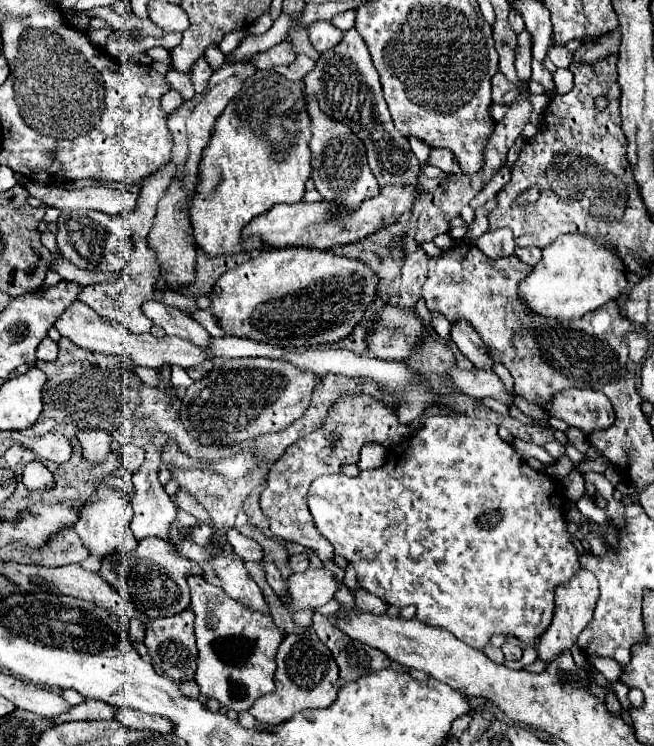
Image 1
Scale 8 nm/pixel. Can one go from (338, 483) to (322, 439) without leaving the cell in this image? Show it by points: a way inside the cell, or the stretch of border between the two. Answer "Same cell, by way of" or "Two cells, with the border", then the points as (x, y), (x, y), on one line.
Two cells, with the border (335, 555), (333, 545), (315, 526), (307, 504), (307, 494), (314, 479), (322, 475), (341, 472)

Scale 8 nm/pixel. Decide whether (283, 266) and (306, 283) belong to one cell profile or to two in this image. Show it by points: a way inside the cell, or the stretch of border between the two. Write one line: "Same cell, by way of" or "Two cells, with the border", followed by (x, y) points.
Same cell, by way of (287, 268)

